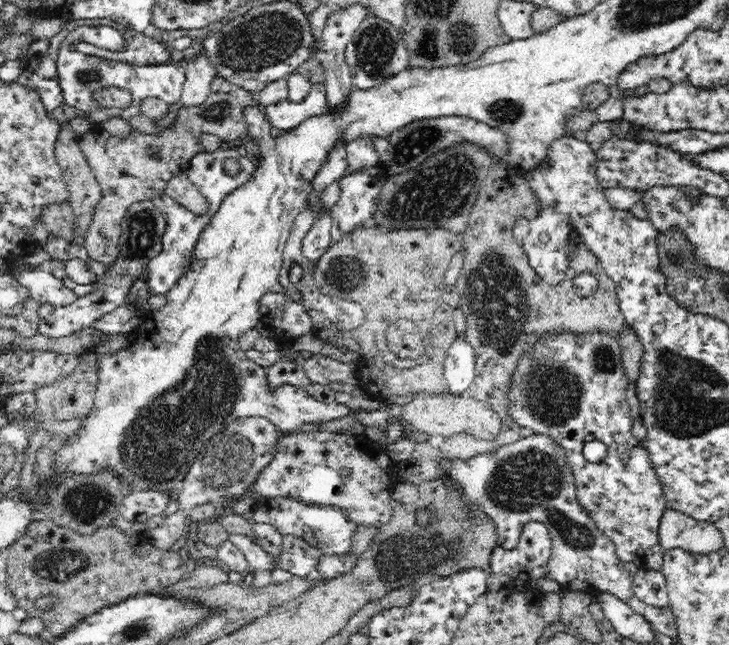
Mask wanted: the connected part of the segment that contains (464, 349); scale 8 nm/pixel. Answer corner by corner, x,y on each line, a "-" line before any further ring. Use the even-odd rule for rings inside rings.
458,336
445,358
447,393
464,396
473,382
475,352
464,336

